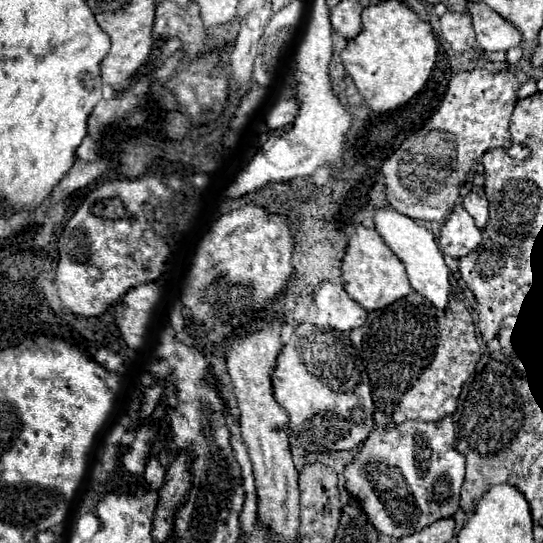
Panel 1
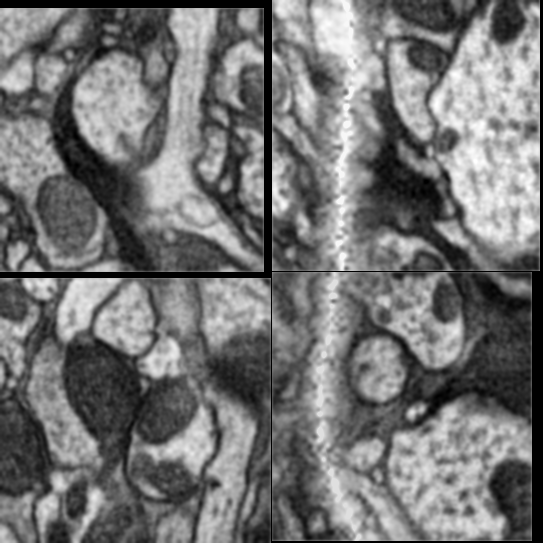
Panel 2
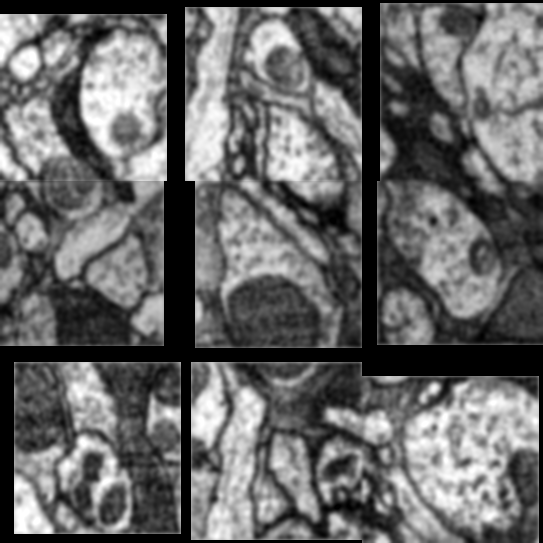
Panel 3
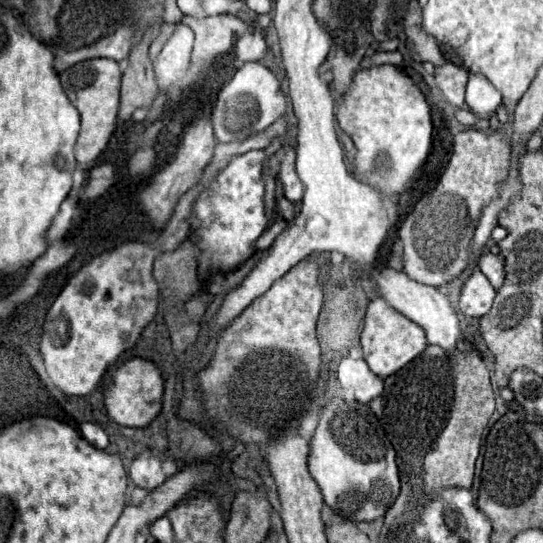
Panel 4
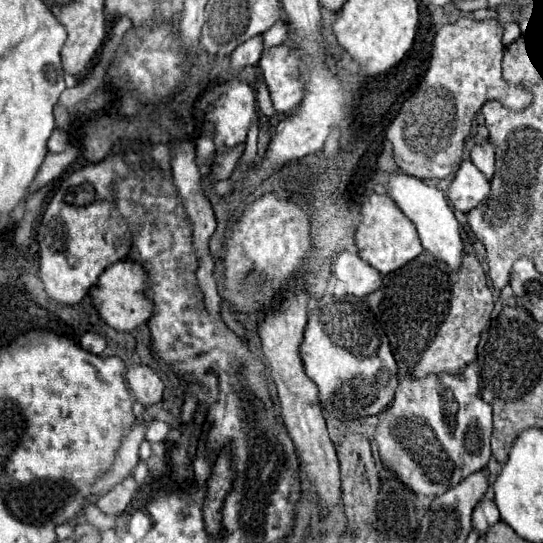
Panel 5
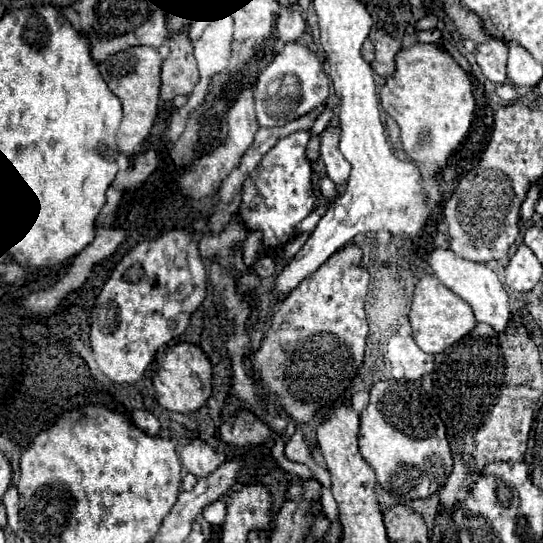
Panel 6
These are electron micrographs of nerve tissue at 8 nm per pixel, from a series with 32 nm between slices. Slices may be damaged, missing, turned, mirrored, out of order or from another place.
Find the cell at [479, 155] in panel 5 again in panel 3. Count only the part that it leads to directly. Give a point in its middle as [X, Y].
[13, 203]

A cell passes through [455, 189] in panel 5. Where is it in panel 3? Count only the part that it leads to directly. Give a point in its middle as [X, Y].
[31, 233]

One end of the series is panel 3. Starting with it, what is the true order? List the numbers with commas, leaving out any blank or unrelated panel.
3, 4, 6, 2, 1, 5

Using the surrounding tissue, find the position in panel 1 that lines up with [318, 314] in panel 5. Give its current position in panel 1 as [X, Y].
[294, 340]

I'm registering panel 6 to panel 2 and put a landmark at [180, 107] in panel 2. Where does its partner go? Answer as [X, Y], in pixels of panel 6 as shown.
[363, 106]

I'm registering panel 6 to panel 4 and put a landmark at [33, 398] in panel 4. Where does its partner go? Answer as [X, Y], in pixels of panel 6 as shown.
[83, 386]

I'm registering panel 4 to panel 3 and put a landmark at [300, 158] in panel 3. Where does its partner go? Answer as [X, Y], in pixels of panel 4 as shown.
[228, 205]

